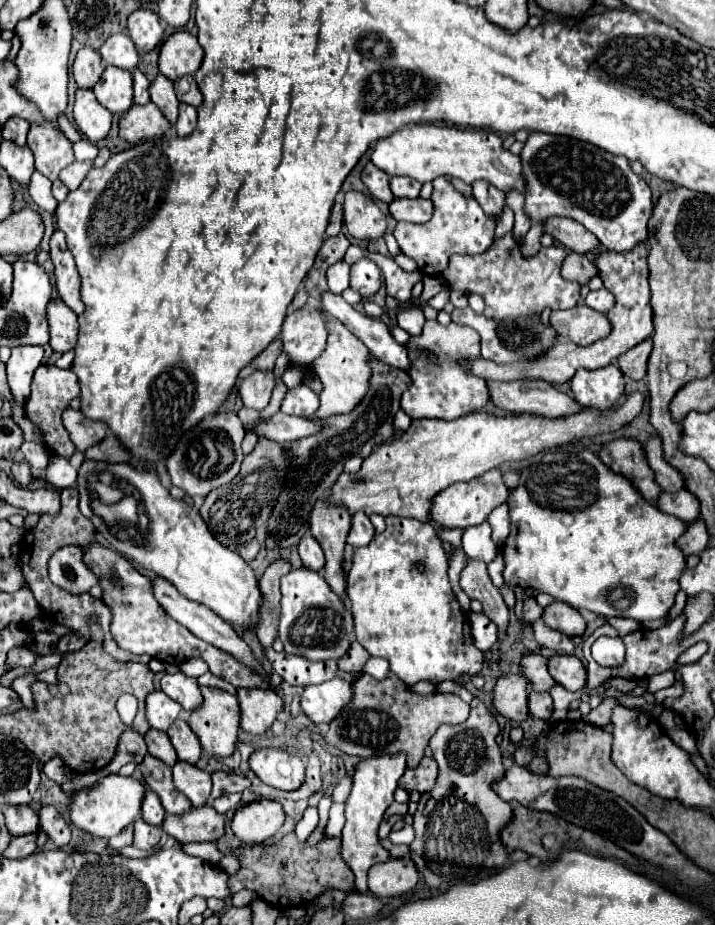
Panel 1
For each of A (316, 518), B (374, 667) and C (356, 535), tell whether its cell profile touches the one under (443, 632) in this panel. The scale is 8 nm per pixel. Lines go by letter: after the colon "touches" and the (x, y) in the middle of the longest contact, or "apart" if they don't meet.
A: touches (345, 587)
B: touches (383, 658)
C: touches (366, 544)

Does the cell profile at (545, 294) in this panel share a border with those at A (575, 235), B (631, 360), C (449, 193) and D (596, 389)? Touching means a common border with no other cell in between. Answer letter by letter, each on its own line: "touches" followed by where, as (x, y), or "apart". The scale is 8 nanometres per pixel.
A: touches (562, 245)
B: apart
C: touches (466, 254)
D: apart

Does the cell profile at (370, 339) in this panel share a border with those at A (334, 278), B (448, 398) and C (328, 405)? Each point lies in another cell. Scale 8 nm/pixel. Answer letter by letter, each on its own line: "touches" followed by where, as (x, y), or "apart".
A: touches (334, 292)
B: touches (407, 356)
C: touches (347, 329)

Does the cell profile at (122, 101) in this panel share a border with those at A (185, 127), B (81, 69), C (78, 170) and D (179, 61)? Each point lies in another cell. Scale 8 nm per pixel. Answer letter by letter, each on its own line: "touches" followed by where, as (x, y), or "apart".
A: apart
B: touches (99, 77)
C: apart
D: apart

